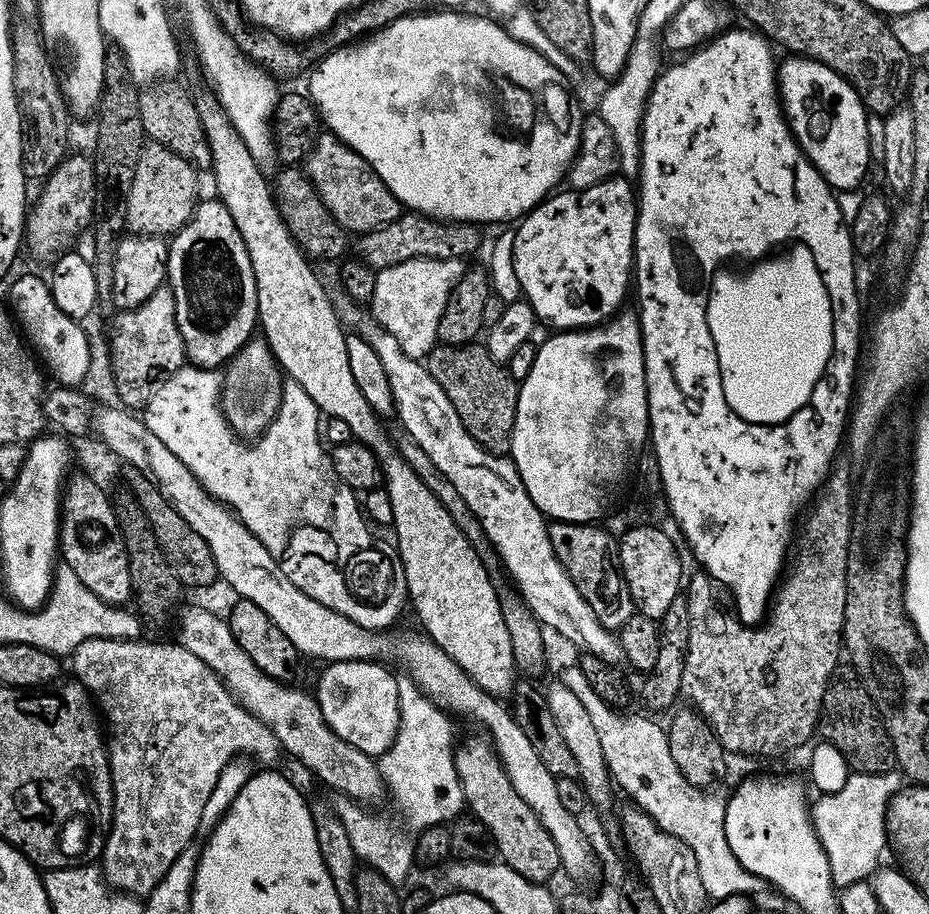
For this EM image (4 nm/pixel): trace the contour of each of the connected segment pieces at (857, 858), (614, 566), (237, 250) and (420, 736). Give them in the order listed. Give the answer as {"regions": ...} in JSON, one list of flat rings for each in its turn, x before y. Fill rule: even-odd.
{"regions":[[[899,771,882,772,880,774,866,774,865,772,852,772,842,790,837,793,821,795,820,801,814,804,814,823,816,837,824,848,826,858,830,862,832,883,837,889,843,889,852,883,867,881,877,866,881,863,880,855,886,852,886,821,888,819,888,804,897,792,901,791,902,776]],[[553,520,548,525,550,546,554,546,554,554,558,562,562,562,574,586,578,586,578,594,582,594,590,610,594,610,594,618,598,618,604,628,618,630,634,613,632,599,630,590,624,586,624,575,620,572,617,541,614,536,612,540,610,533,596,527,600,526]],[[218,198,211,199,201,199,190,219,171,237,166,286,174,294,187,363,216,370,253,339,258,328,258,290,246,242,242,242,230,210]],[[408,674,397,675,396,685,400,725,394,742,379,757,380,777,390,793,390,800,392,796,393,802,400,807,405,822,414,830,435,824,447,825,466,808,462,786,458,782,449,713,424,695,423,690]]]}

